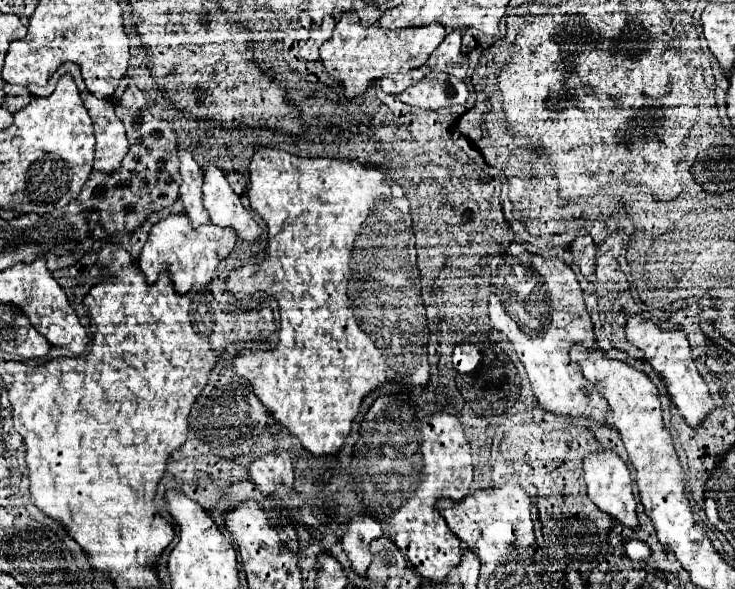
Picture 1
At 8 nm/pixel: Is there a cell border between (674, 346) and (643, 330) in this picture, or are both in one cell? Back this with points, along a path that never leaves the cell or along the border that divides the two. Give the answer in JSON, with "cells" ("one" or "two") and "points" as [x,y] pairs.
{"cells":"one","points":[[659,338]]}

